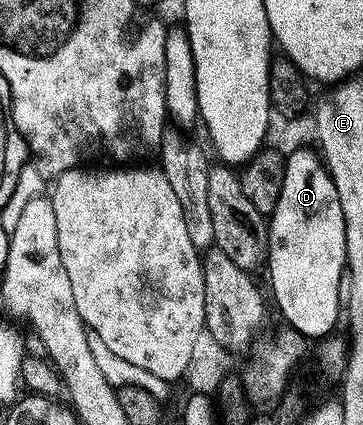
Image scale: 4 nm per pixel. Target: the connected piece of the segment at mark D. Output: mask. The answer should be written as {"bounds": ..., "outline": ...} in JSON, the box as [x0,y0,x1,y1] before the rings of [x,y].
{"bounds":[267,147,347,337],"outline":[[[308,147],[300,148],[287,156],[283,186],[277,199],[272,216],[268,217],[269,251],[267,269],[269,268],[269,288],[273,291],[273,300],[286,320],[288,327],[298,337],[327,337],[334,331],[337,315],[343,312],[343,281],[347,276],[345,251],[347,234],[343,222],[343,206],[339,206],[339,194],[335,182],[329,177],[322,157]]]}

